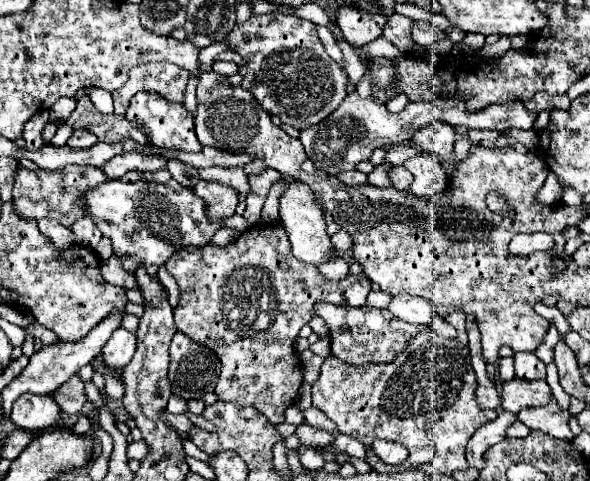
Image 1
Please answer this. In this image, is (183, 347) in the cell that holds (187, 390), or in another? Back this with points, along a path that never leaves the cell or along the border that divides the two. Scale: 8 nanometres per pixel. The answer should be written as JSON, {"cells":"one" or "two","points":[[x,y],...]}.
{"cells":"one","points":[[191,369]]}

